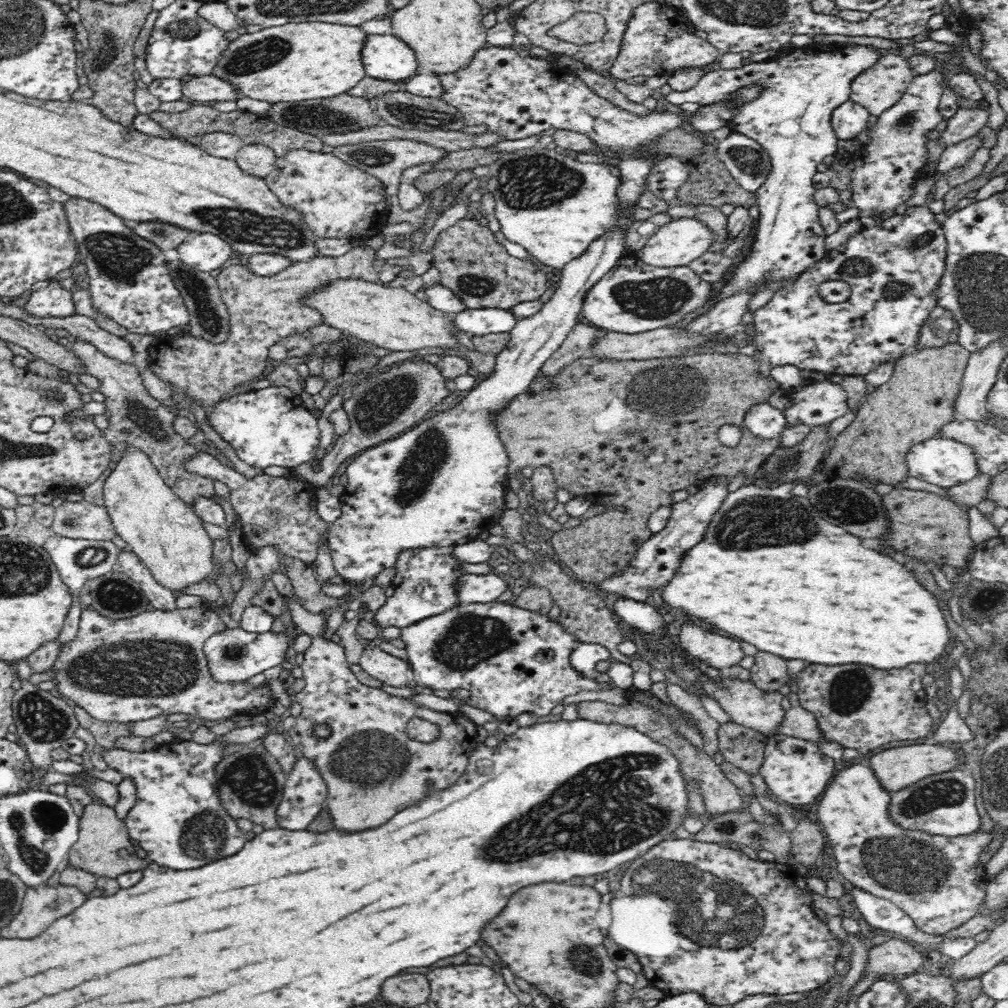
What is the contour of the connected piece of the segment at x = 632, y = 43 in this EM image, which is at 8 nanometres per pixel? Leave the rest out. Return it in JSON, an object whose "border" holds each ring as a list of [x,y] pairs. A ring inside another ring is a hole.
{"border":[[[658,1],[644,2],[632,10],[632,18],[626,24],[624,37],[622,38],[621,52],[617,60],[613,62],[605,73],[610,79],[630,81],[634,76],[656,76],[670,75],[674,71],[685,68],[698,68],[718,60],[721,53],[704,35],[689,34],[686,29],[689,18],[680,9],[671,9],[666,4]]]}

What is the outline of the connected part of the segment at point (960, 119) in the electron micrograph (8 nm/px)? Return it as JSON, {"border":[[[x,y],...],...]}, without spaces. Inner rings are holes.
{"border":[[[980,108],[958,109],[954,116],[946,118],[946,127],[940,131],[936,141],[944,146],[952,146],[963,140],[977,137],[986,130],[988,110]]]}

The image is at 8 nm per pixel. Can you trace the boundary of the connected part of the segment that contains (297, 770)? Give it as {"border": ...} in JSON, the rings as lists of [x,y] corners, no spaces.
{"border":[[[300,755],[294,763],[294,768],[287,774],[283,797],[276,809],[278,826],[288,830],[304,830],[318,816],[322,804],[325,804],[326,792],[326,783],[313,761]]]}

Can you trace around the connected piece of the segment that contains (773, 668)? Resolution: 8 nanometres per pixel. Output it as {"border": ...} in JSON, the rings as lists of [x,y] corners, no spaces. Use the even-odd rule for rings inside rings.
{"border":[[[760,652],[758,656],[755,656],[751,674],[753,684],[765,693],[778,691],[782,684],[788,683],[786,660],[766,652]]]}

